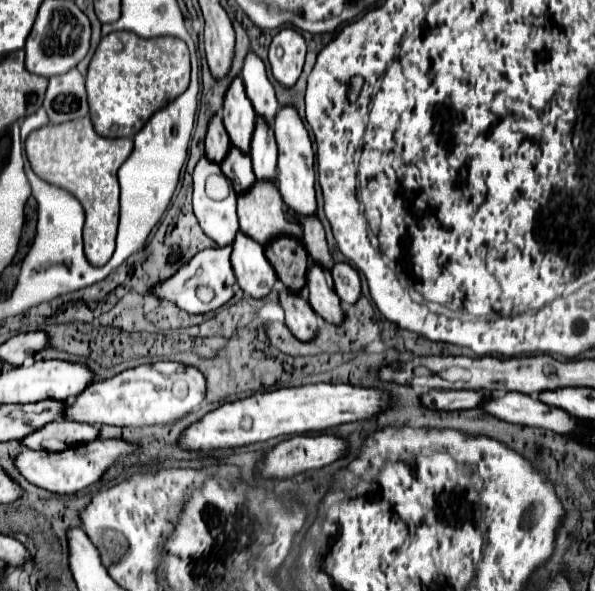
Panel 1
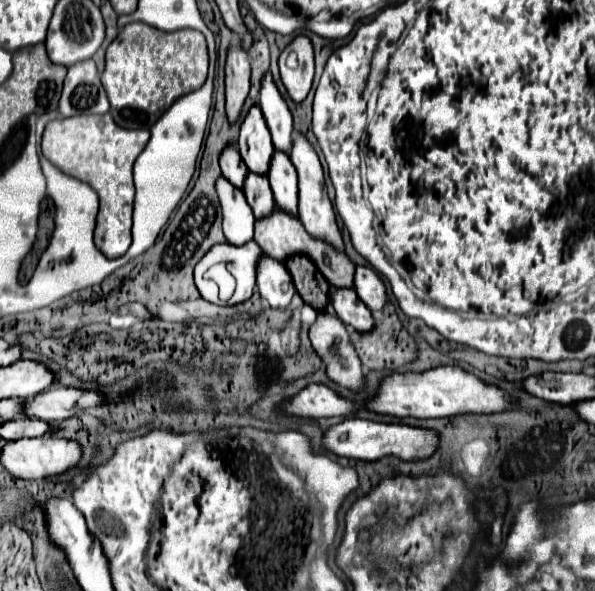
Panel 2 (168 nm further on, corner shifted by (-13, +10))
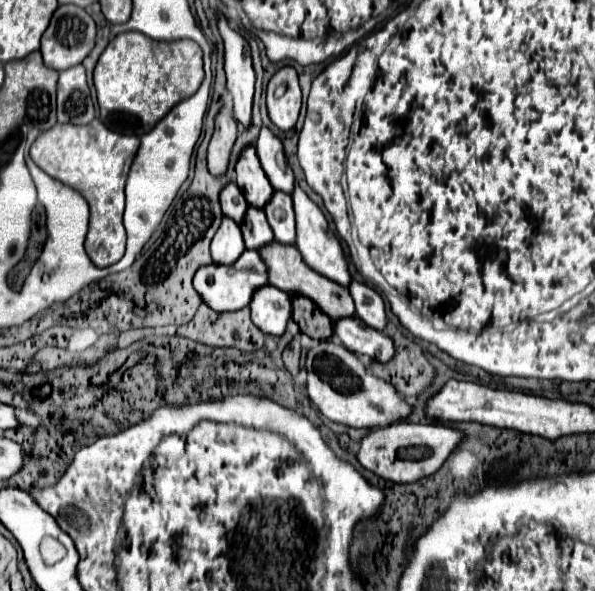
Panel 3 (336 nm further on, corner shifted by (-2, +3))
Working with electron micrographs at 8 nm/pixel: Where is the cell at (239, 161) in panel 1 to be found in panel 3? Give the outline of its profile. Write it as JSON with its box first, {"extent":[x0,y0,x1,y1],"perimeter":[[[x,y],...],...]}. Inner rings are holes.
{"extent":[241,207,273,249],"perimeter":[[[249,207],[245,221],[241,223],[241,233],[247,249],[261,249],[273,241],[273,231],[267,223],[265,213],[253,207]]]}

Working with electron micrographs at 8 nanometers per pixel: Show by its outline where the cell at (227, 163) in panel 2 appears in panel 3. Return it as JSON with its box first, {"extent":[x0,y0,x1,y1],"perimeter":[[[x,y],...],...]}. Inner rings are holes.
{"extent":[221,183,247,225],"perimeter":[[[229,183],[223,191],[221,191],[221,207],[223,207],[223,215],[233,219],[237,225],[241,225],[241,219],[245,217],[247,211],[247,203],[245,197],[241,195],[239,187],[235,183]]]}

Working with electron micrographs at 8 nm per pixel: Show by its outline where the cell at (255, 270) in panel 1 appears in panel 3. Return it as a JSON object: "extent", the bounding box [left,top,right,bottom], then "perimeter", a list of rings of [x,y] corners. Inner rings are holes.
{"extent":[249,285,293,337],"perimeter":[[[265,285],[259,291],[255,291],[249,307],[251,307],[253,323],[265,335],[281,337],[285,333],[287,323],[293,313],[291,297],[285,295],[285,291],[279,291],[273,285]]]}

